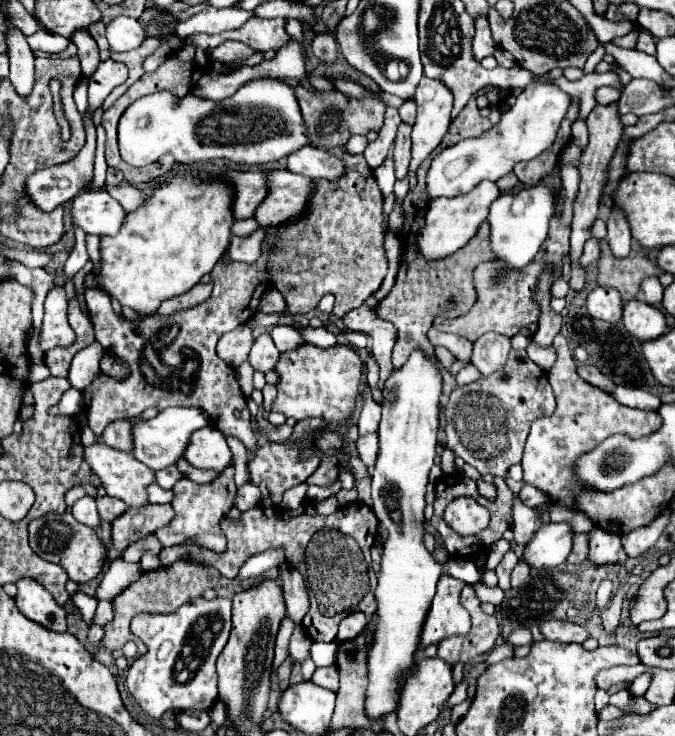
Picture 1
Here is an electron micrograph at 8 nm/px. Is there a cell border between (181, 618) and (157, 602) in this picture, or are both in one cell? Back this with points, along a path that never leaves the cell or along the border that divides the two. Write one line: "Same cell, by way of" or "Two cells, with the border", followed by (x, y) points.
Two cells, with the border (137, 637), (132, 633), (131, 622), (138, 613), (170, 614), (182, 605), (192, 601), (192, 599), (202, 596)

